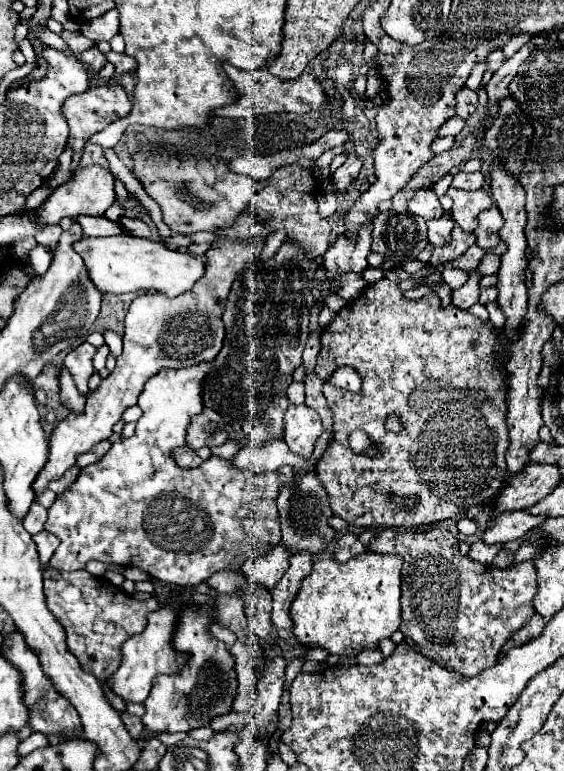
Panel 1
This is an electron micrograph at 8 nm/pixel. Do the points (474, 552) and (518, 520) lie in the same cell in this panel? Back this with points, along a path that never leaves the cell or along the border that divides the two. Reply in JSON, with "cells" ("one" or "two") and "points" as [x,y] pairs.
{"cells":"two","points":[[480,538],[482,542],[487,543],[487,545],[504,544]]}

